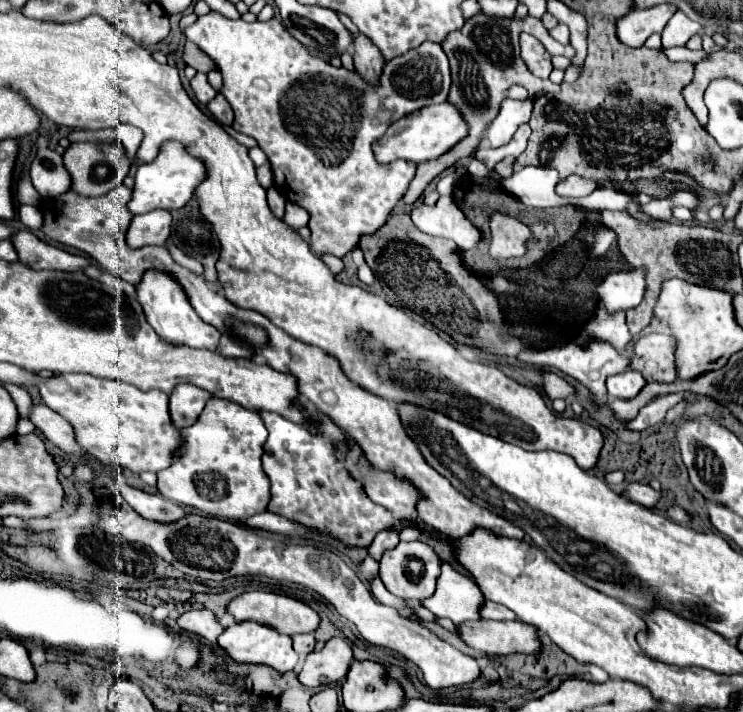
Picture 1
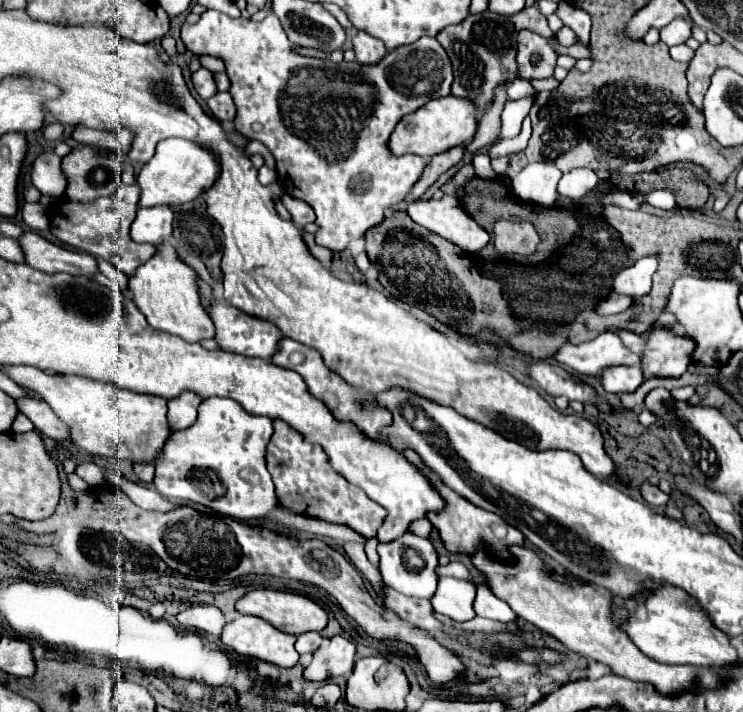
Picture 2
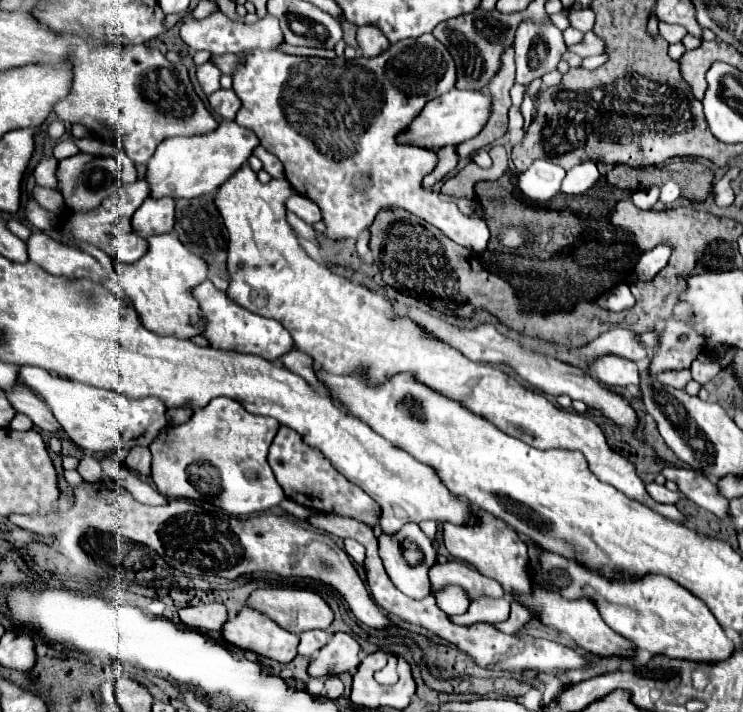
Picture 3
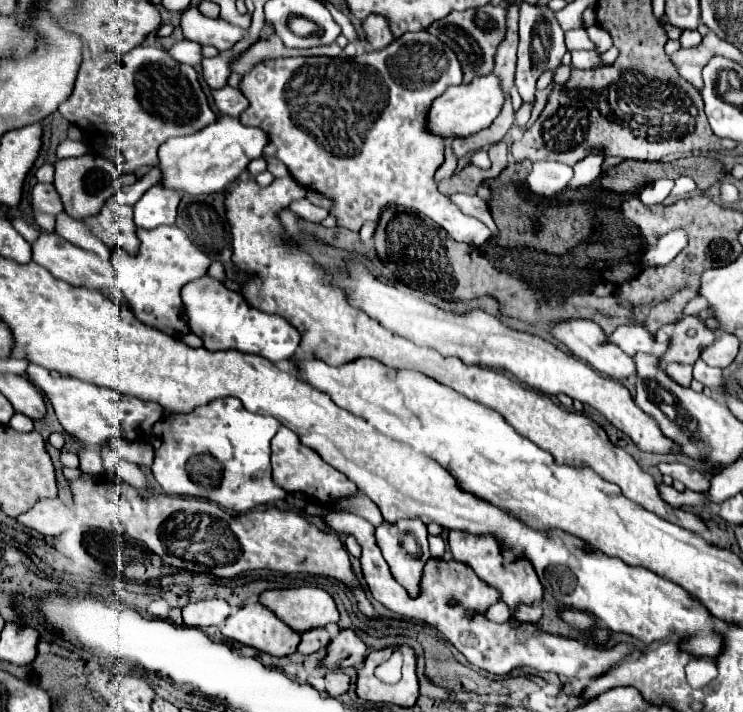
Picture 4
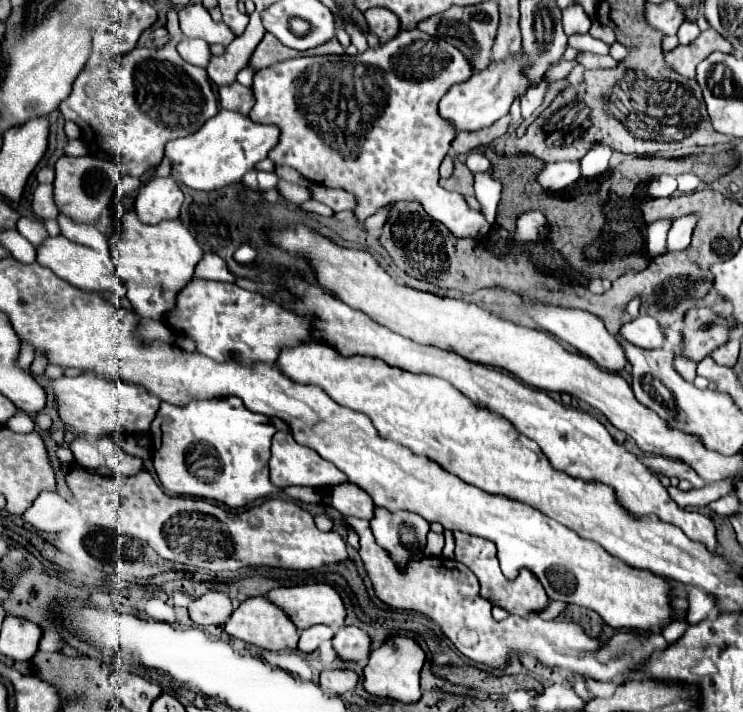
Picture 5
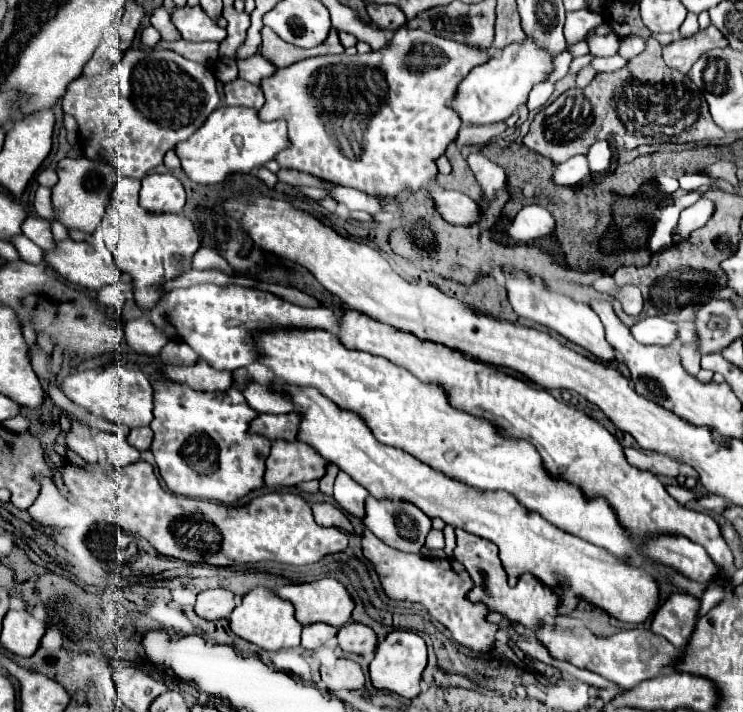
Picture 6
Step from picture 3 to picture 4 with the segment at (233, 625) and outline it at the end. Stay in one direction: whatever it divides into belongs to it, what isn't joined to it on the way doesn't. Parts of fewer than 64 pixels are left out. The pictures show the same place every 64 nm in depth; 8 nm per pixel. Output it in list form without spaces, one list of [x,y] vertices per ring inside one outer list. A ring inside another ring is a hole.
[[[256,602],[256,604],[248,604],[242,606],[240,610],[236,610],[232,616],[228,616],[228,620],[222,626],[222,634],[228,640],[236,640],[242,642],[246,646],[252,646],[260,652],[268,652],[272,656],[288,656],[294,654],[298,644],[300,644],[300,634],[296,634],[288,624],[284,624],[270,608],[266,608],[264,604]]]

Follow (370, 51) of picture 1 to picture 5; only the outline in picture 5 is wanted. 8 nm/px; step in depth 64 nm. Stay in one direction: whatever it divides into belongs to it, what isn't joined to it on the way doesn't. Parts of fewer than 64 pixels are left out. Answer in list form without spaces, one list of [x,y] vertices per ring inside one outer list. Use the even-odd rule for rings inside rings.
[[[372,8],[364,12],[364,16],[368,20],[370,32],[380,36],[380,42],[394,38],[400,30],[400,20],[396,20],[396,14],[388,12],[388,8]]]

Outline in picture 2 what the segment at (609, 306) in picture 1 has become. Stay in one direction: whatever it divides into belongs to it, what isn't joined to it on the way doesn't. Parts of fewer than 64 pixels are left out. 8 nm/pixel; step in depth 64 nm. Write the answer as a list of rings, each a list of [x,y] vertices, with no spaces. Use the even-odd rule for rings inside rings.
[[[658,256],[640,258],[630,268],[624,268],[614,276],[612,290],[618,294],[628,294],[632,298],[648,294],[652,286],[652,274],[656,272],[656,268],[658,268]]]

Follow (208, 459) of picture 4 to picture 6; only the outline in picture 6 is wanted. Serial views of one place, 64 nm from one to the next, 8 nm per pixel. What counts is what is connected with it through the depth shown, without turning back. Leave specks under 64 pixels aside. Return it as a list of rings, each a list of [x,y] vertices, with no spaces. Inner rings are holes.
[[[246,368],[234,370],[234,382],[228,392],[196,392],[186,384],[176,384],[168,380],[160,372],[150,372],[148,380],[154,386],[154,420],[150,424],[154,440],[150,450],[154,454],[160,476],[164,478],[170,492],[190,498],[208,498],[232,504],[238,498],[246,496],[250,490],[262,488],[264,462],[270,454],[270,440],[266,440],[264,436],[248,434],[248,426],[258,412],[248,406],[242,394],[244,384],[252,382],[252,376]]]

